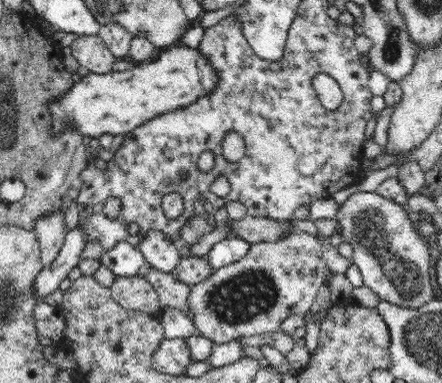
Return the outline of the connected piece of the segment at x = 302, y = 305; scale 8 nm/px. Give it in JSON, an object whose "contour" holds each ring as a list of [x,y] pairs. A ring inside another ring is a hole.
{"contour":[[[292,231],[278,241],[250,245],[242,261],[226,265],[216,273],[212,273],[210,279],[204,279],[202,283],[190,287],[188,305],[190,305],[190,311],[194,313],[192,321],[198,329],[198,335],[212,339],[214,345],[226,345],[230,341],[236,341],[238,337],[276,333],[282,321],[288,319],[290,315],[304,315],[310,311],[318,295],[318,289],[324,285],[326,269],[328,265],[322,253],[322,245],[314,235],[308,235],[302,231]]]}

